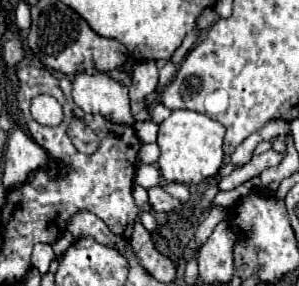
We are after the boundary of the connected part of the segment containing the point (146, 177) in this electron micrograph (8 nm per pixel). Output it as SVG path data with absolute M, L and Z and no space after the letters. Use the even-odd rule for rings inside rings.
M141 165L137 175L135 175L135 183L139 183L145 189L159 185L159 181L161 181L161 175L159 175L157 165Z

